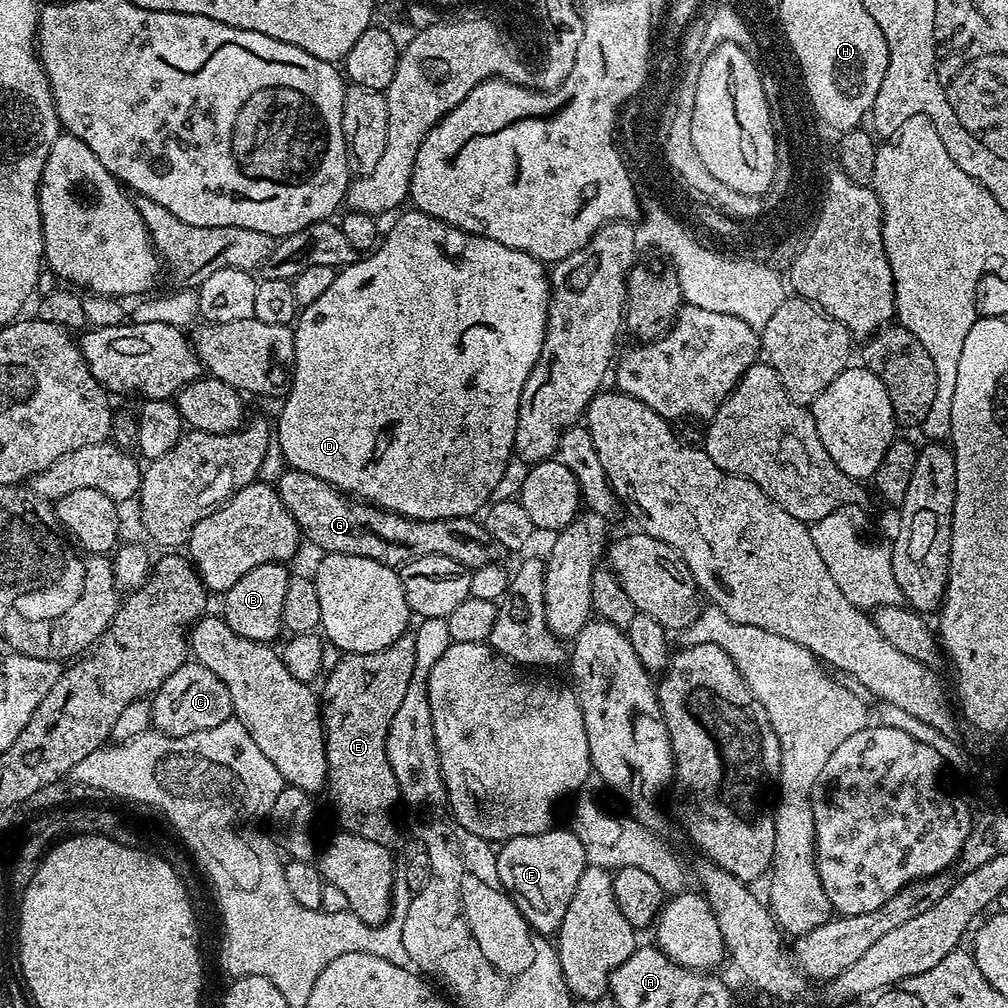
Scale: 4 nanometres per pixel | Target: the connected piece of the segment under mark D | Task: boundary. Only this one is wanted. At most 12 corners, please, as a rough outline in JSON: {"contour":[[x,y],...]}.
{"contour":[[401,211],[294,324],[291,467],[415,520],[513,459],[550,276]]}

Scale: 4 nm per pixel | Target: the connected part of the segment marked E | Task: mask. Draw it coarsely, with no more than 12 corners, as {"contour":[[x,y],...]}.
{"contour":[[415,635],[323,677],[326,796],[339,827],[391,845],[386,734]]}

